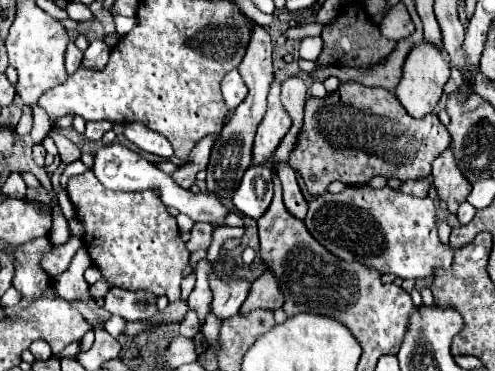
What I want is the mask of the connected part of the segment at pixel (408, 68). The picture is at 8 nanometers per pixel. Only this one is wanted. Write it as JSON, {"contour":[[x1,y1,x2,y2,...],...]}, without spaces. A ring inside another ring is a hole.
{"contour":[[422,39,410,49,410,53,406,57,406,63,402,67,402,79,396,87,396,97,400,99,400,103,412,117,424,117,436,107,436,103,442,95,442,87,448,81,448,77,450,77,450,63,446,61,444,51,436,45,432,45,430,41]]}

